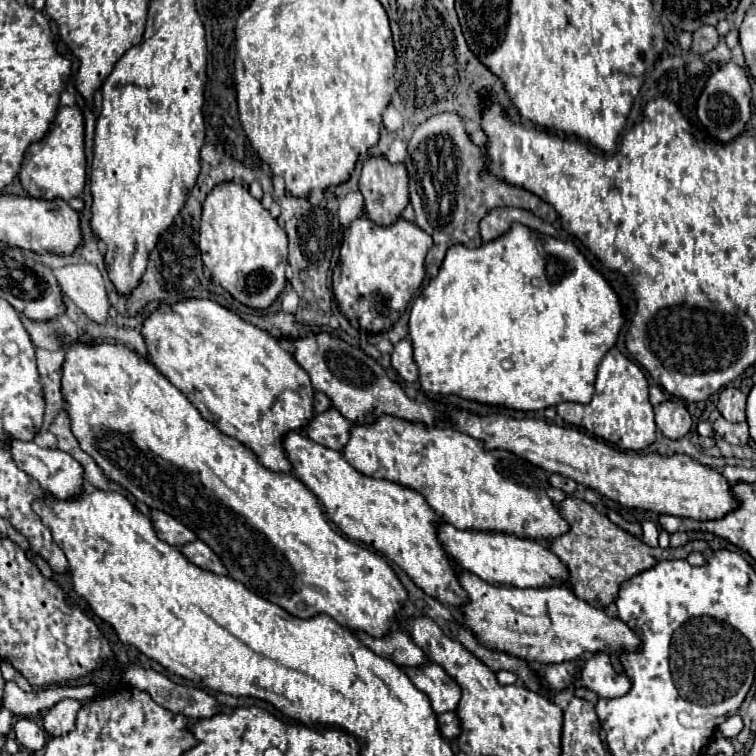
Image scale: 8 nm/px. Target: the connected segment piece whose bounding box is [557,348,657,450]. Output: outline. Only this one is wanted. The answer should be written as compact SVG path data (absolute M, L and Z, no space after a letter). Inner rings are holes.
M611 348L597 370L595 382L595 396L589 404L577 402L561 402L557 406L557 414L579 428L615 444L621 450L643 450L655 442L655 420L653 420L653 406L649 404L649 382L643 370L625 358L617 348Z

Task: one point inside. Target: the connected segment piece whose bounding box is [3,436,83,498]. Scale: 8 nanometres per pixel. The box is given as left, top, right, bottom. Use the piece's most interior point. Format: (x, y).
(56, 471)

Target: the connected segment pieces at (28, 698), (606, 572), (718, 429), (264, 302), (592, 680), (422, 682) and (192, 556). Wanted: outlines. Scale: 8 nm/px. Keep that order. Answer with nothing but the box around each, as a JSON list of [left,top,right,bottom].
[[3,682,95,718],[551,498,707,608],[713,416,751,446],[199,182,287,310],[581,652,631,698],[405,664,461,714],[179,540,229,574]]

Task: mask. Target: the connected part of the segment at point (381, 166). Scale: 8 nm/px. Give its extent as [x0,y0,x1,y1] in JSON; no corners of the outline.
[359,158,409,226]

